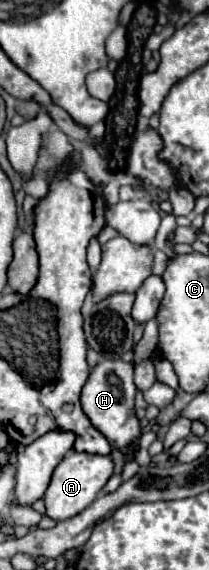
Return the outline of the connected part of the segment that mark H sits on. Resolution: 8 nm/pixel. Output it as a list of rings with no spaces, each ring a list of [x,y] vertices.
[[[123,360],[99,362],[91,370],[89,380],[81,390],[81,406],[83,412],[89,416],[91,424],[111,442],[115,450],[121,450],[125,454],[125,466],[121,472],[123,480],[133,478],[139,470],[139,464],[135,462],[133,456],[135,444],[141,436],[141,424],[139,418],[135,416],[135,394],[137,394],[137,386],[133,382],[133,362],[123,362]]]

